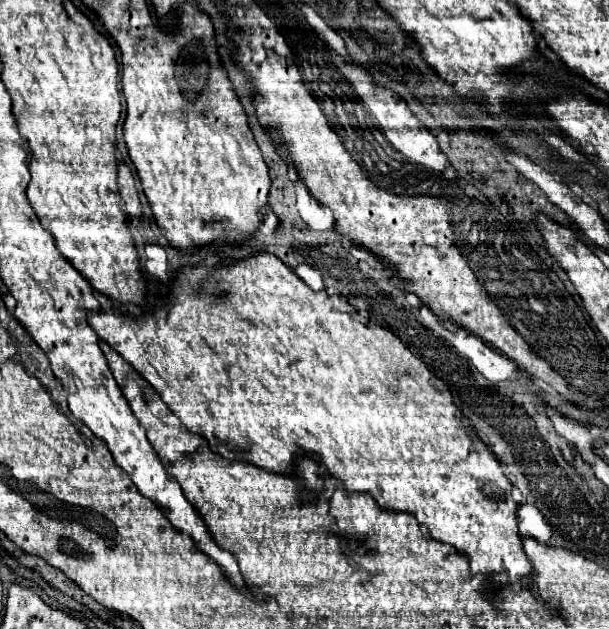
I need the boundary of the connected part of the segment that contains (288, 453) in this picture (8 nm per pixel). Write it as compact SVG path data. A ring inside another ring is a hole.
M207 246L210 250L206 254L206 258L204 263L199 266L193 266L193 269L185 269L181 275L179 275L179 279L177 279L177 283L175 283L175 295L169 295L169 305L171 305L171 313L167 311L167 307L157 307L153 313L147 313L145 317L139 317L139 319L129 319L129 317L119 317L117 313L111 313L111 311L99 311L99 313L89 313L87 317L89 317L89 325L93 325L93 329L95 329L95 333L105 341L105 343L109 343L129 365L133 365L133 369L145 379L145 381L149 381L149 385L153 385L153 389L161 395L161 399L169 405L169 409L181 419L181 423L191 431L191 433L197 433L197 435L201 435L201 437L205 437L207 439L207 443L209 443L209 447L213 449L213 453L221 453L221 455L227 455L227 451L231 453L231 457L235 455L235 457L241 457L243 461L249 461L251 465L259 465L259 467L263 467L263 469L269 469L271 473L293 473L293 465L295 465L295 459L297 459L297 455L301 455L301 453L305 453L305 455L309 455L309 457L313 457L315 461L319 461L321 465L325 465L325 467L321 467L321 477L335 477L335 479L341 479L343 481L343 485L345 485L345 489L349 491L349 493L367 493L367 495L371 495L373 499L375 499L375 503L381 507L381 509L389 509L389 511L405 511L405 513L411 513L415 519L417 519L417 523L419 525L427 525L427 529L429 529L429 535L435 539L435 541L441 541L441 543L449 543L449 545L453 545L459 553L465 553L467 557L469 557L469 563L471 563L471 573L473 575L485 575L485 577L489 577L489 581L493 581L493 583L497 583L497 585L509 585L509 581L521 581L521 577L529 577L529 573L533 573L533 567L529 565L529 561L527 561L527 557L525 557L525 551L521 549L521 535L519 535L519 527L517 527L517 509L519 509L519 505L513 501L513 497L511 497L511 483L507 485L507 477L505 477L505 473L501 471L501 465L499 465L499 461L495 459L495 455L489 451L489 447L483 443L483 441L479 441L479 439L475 439L467 429L465 429L465 425L463 425L463 421L461 421L461 411L457 409L457 405L453 403L453 397L451 397L451 393L449 393L449 389L443 385L443 381L441 379L437 379L415 355L411 355L411 351L399 341L399 339L395 339L395 337L391 337L391 335L375 335L369 327L365 327L359 319L357 319L357 315L355 313L351 313L351 309L349 309L349 303L345 301L345 299L341 299L339 295L333 295L333 297L329 297L327 295L327 291L323 289L323 291L313 291L311 287L307 287L287 265L283 265L275 255L269 255L269 253L259 253L259 255L253 255L251 259L247 259L247 261L243 261L243 263L239 263L239 265L233 265L233 267L229 267L229 269L225 269L225 267L217 267L217 256L221 255L221 250L223 247L220 246ZM223 285L223 289L227 289L225 293L221 293L221 295L213 295L213 287L221 287ZM199 287L203 287L205 289L205 293L199 293L197 289Z

